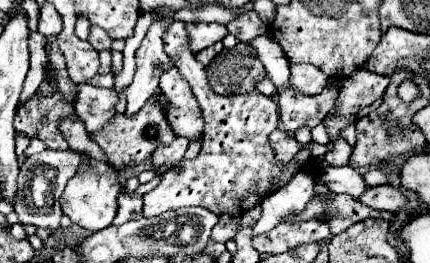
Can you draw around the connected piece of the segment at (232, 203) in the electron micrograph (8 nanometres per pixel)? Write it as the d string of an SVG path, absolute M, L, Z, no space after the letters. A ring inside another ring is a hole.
M171 22L165 32L165 52L173 58L181 76L189 82L203 118L203 148L193 162L181 162L179 168L165 172L159 186L143 196L143 216L153 218L161 212L175 210L181 206L203 206L229 218L239 218L243 212L255 208L267 194L279 188L277 176L287 168L275 158L275 150L269 144L269 134L277 128L278 105L259 90L251 94L221 96L215 94L207 82L205 70L199 70L199 62L193 52L185 48L185 24Z

